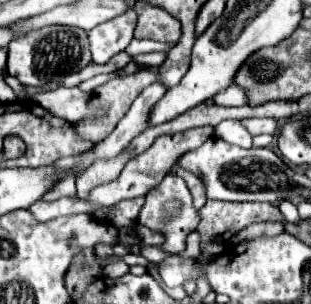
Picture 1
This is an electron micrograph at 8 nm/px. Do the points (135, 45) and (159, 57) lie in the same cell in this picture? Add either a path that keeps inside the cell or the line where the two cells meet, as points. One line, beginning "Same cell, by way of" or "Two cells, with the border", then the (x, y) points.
Two cells, with the border (134, 56), (138, 54), (152, 53), (155, 51), (164, 51), (167, 53)

